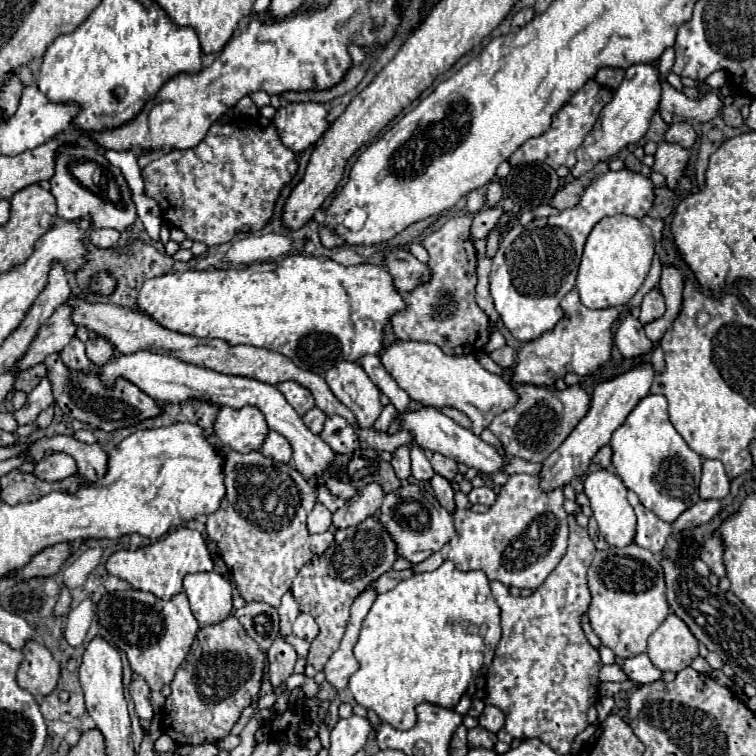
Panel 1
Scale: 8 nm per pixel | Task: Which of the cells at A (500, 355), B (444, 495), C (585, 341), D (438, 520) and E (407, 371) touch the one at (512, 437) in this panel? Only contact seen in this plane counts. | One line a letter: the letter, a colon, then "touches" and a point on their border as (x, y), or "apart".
A: apart
B: apart
C: touches (534, 384)
D: apart
E: touches (508, 408)

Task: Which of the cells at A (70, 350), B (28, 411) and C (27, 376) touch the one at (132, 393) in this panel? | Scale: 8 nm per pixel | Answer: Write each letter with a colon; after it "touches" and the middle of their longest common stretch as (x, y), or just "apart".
A: touches (69, 369)
B: touches (51, 388)
C: touches (45, 368)

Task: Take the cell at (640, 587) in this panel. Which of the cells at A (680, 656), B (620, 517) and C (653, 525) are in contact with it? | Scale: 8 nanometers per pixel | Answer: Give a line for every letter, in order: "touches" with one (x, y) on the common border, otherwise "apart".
A: touches (655, 630)
B: touches (622, 546)
C: touches (646, 548)

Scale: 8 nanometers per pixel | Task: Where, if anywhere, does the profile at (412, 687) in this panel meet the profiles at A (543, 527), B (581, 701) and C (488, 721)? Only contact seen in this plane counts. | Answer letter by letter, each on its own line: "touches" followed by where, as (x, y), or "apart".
A: touches (456, 568)
B: touches (500, 625)
C: apart

